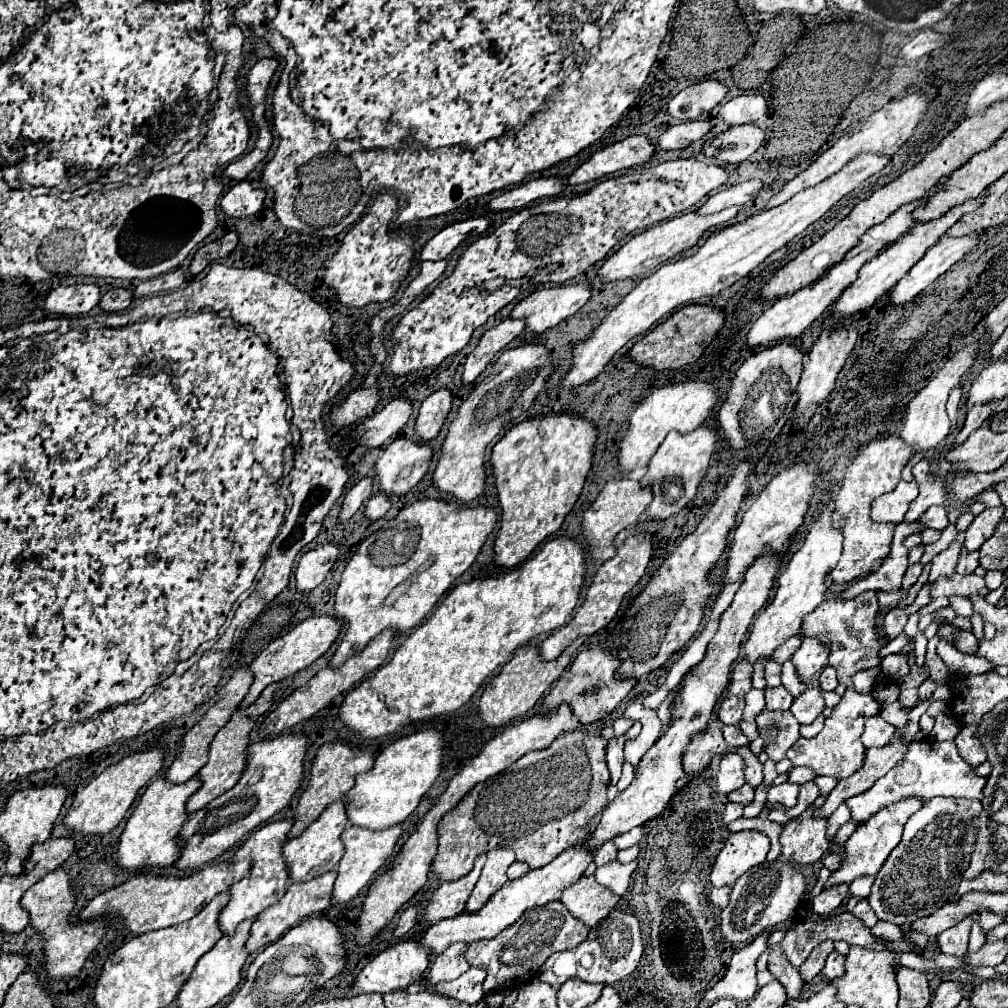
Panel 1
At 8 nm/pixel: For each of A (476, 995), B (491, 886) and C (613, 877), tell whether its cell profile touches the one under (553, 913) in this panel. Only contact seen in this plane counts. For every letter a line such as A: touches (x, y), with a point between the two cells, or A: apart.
A: touches (485, 976)
B: apart
C: apart

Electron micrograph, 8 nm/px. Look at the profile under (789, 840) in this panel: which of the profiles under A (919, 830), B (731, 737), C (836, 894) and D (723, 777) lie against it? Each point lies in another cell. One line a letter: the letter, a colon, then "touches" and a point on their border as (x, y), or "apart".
A: apart
B: apart
C: apart
D: apart

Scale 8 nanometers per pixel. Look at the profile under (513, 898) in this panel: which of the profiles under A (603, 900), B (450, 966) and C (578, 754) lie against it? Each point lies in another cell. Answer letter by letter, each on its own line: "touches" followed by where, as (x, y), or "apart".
A: touches (569, 885)
B: touches (450, 945)
C: touches (558, 855)

